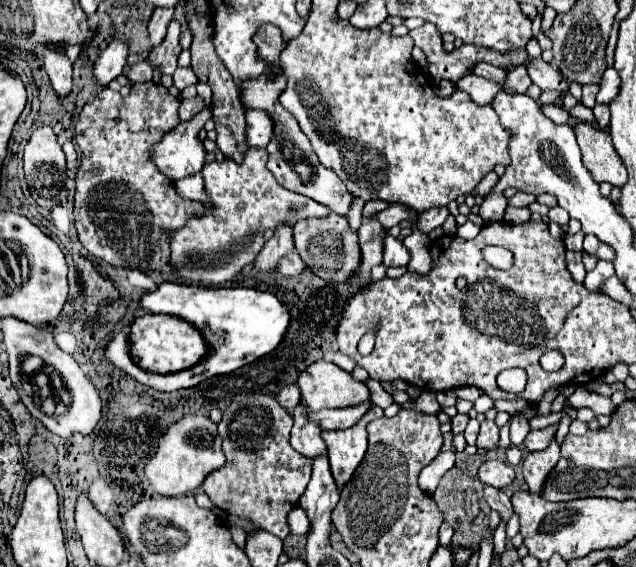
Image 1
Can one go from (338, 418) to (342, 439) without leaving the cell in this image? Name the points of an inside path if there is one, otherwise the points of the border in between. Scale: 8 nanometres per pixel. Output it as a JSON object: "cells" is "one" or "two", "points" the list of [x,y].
{"cells":"two","points":[[321,431],[345,430],[346,428],[349,428],[350,426],[356,424],[356,422],[360,420],[360,418],[364,416],[364,414],[373,405]]}

